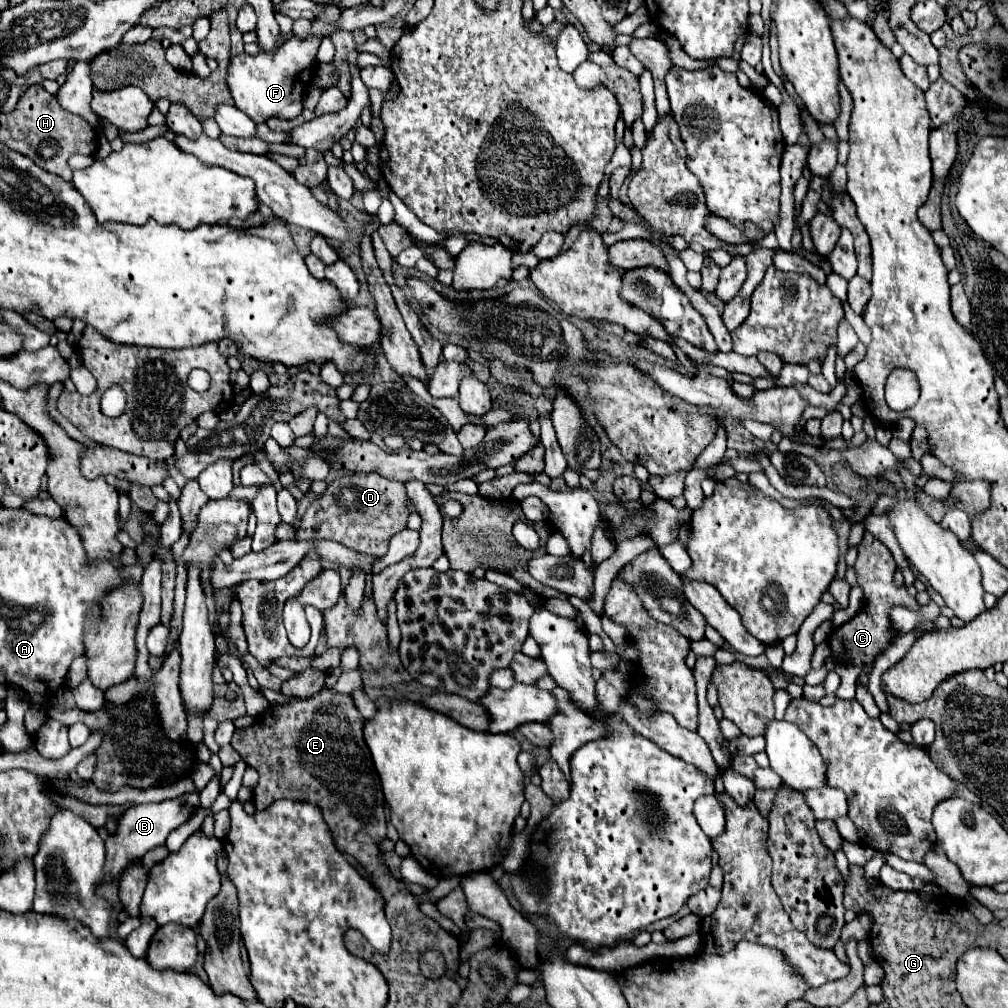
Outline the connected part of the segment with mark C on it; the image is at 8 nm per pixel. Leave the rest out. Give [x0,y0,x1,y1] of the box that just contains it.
[828,533,920,665]

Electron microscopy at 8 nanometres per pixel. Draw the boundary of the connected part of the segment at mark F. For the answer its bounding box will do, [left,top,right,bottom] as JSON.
[226,39,321,123]

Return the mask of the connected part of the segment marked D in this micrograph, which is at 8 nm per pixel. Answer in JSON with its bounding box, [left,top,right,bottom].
[298,475,408,557]

